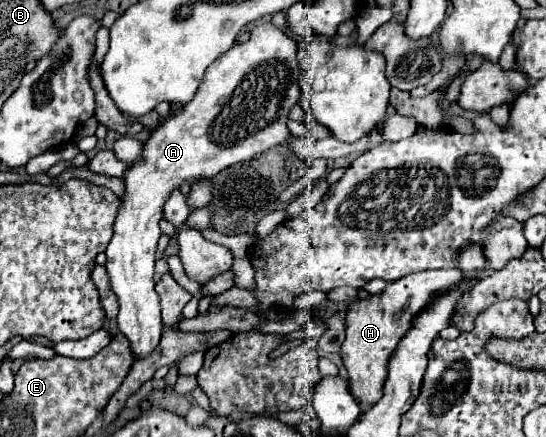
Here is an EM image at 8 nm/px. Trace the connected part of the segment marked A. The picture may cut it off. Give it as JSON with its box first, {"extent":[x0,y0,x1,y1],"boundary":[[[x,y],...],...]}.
{"extent":[105,23,301,355],"boundary":[[[261,23],[251,31],[249,41],[235,45],[209,65],[193,101],[183,105],[179,115],[167,117],[151,133],[143,149],[143,161],[127,169],[125,201],[121,201],[113,225],[115,233],[105,251],[105,269],[111,279],[111,289],[119,299],[117,327],[129,339],[135,355],[149,355],[157,347],[163,331],[153,267],[155,247],[161,235],[161,211],[169,193],[183,181],[211,179],[235,163],[249,161],[271,147],[283,145],[291,137],[287,121],[289,111],[297,103],[301,103],[297,43],[273,23]]]}

